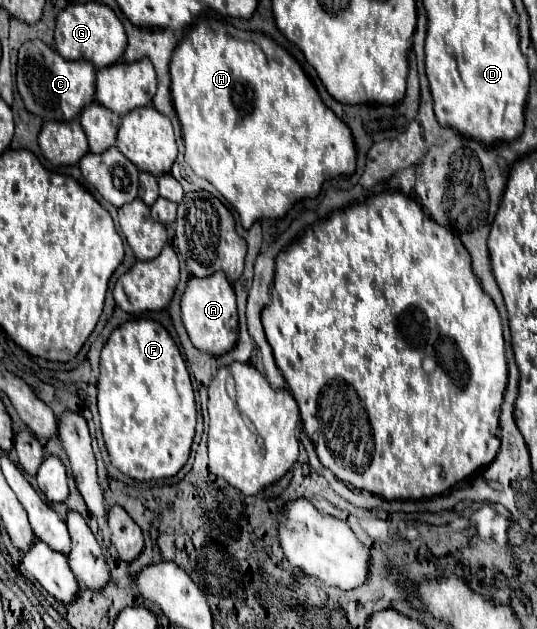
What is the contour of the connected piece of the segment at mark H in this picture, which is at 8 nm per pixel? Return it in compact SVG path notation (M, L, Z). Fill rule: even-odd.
M208 17L198 19L174 51L170 85L184 133L186 163L230 201L246 229L258 219L284 217L298 199L316 197L326 179L354 173L356 149L348 125L324 105L296 57L264 33L240 31Z

